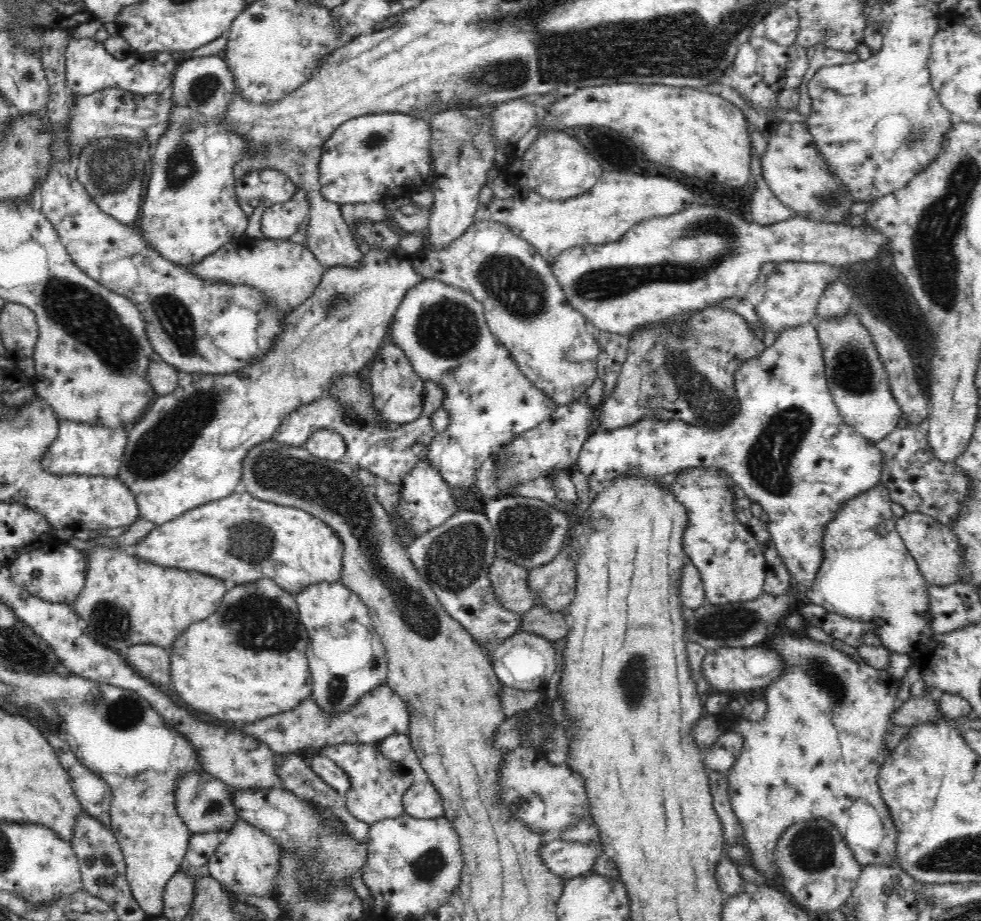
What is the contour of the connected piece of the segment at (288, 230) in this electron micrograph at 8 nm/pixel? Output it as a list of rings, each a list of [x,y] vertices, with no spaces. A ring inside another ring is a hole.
[[[297,189],[287,202],[267,204],[261,218],[261,232],[269,239],[289,239],[309,216],[307,195],[304,189]]]

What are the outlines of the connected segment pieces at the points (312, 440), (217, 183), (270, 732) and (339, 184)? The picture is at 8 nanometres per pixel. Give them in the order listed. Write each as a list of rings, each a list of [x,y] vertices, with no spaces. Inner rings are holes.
[[[328,428],[316,430],[316,434],[312,434],[304,446],[316,458],[326,458],[332,462],[340,462],[347,450],[344,438],[336,430]]]
[[[206,56],[206,58],[190,58],[179,64],[177,70],[173,74],[173,88],[171,102],[173,102],[174,110],[170,113],[170,120],[168,120],[167,131],[162,138],[158,139],[155,144],[156,152],[152,157],[152,173],[151,179],[148,182],[148,187],[146,190],[146,200],[142,204],[142,209],[140,210],[138,227],[141,229],[143,238],[152,246],[156,251],[158,251],[166,260],[172,261],[178,266],[187,267],[188,265],[193,265],[199,263],[205,256],[212,254],[218,250],[218,247],[224,246],[226,243],[235,242],[240,240],[245,234],[246,227],[248,226],[249,219],[249,209],[242,204],[235,193],[235,178],[233,175],[234,166],[242,160],[242,156],[248,152],[248,143],[242,135],[230,131],[224,127],[224,116],[226,116],[226,110],[228,110],[228,104],[230,104],[230,98],[232,98],[235,92],[234,79],[232,78],[232,73],[228,66],[226,65],[226,60],[214,56]],[[182,126],[189,126],[187,131],[182,129]]]
[[[382,684],[376,689],[370,690],[347,711],[328,715],[322,711],[322,707],[314,701],[310,695],[298,704],[296,710],[286,710],[282,714],[274,714],[270,718],[258,720],[254,724],[234,724],[234,730],[242,730],[258,742],[262,742],[278,754],[296,753],[308,748],[334,746],[342,742],[374,743],[377,744],[391,734],[409,734],[410,711],[406,703],[398,693],[394,692],[388,684]]]
[[[368,114],[343,122],[326,141],[320,156],[319,183],[322,196],[336,204],[383,202],[388,198],[406,198],[431,182],[430,124],[408,114]]]

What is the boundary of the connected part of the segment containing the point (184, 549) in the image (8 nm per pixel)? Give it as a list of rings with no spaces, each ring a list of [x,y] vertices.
[[[236,490],[226,498],[208,502],[198,508],[186,510],[182,516],[155,526],[143,540],[135,545],[138,559],[168,568],[204,572],[222,580],[232,580],[236,585],[256,582],[262,578],[273,580],[286,592],[296,595],[318,582],[339,582],[343,569],[344,543],[322,519],[294,506],[280,506],[264,502],[249,492]]]

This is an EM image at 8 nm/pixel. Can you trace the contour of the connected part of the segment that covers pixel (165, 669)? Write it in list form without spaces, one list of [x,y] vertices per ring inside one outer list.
[[[137,644],[128,648],[124,657],[141,678],[152,679],[161,689],[169,691],[170,688],[166,686],[172,682],[170,656],[162,648],[150,644]]]

